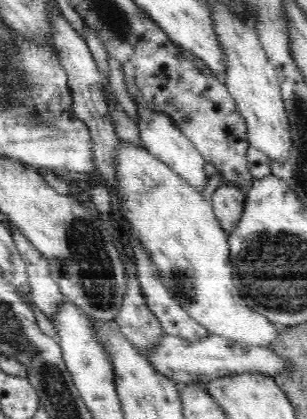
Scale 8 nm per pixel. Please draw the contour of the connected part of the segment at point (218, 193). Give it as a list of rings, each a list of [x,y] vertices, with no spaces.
[[[220,184],[220,186],[211,194],[209,200],[212,202],[212,208],[219,222],[219,225],[228,234],[231,234],[244,212],[246,202],[246,192],[234,184]]]

